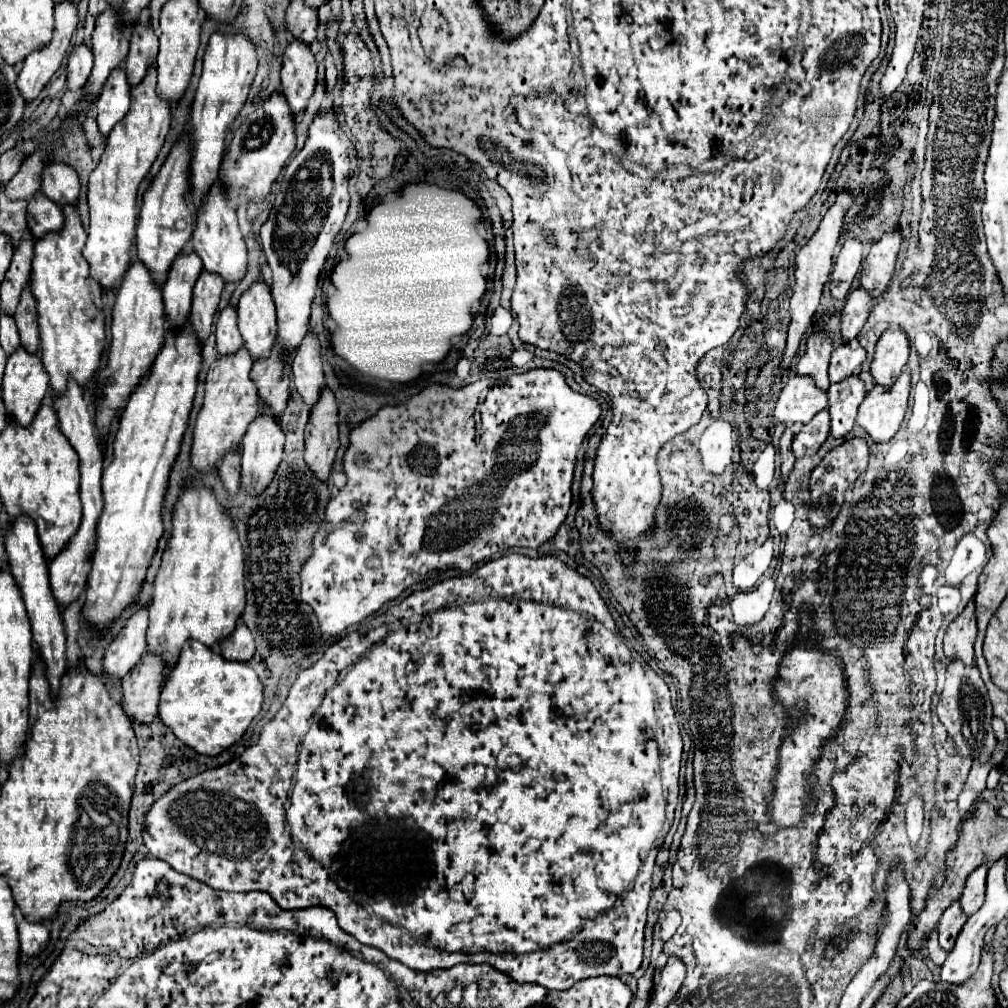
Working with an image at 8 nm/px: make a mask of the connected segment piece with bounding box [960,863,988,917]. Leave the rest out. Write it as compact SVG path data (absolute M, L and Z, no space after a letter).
M982 863L982 867L974 869L966 881L960 903L962 903L962 909L968 917L974 915L982 907L982 899L986 893L986 875L988 875L988 865Z

